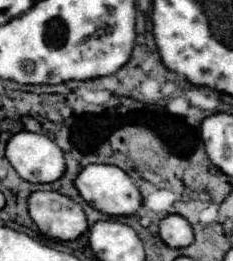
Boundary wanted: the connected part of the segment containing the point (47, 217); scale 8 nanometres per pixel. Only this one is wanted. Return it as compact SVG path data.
M56 191L32 193L28 197L28 211L38 229L52 239L74 241L88 229L84 209Z

